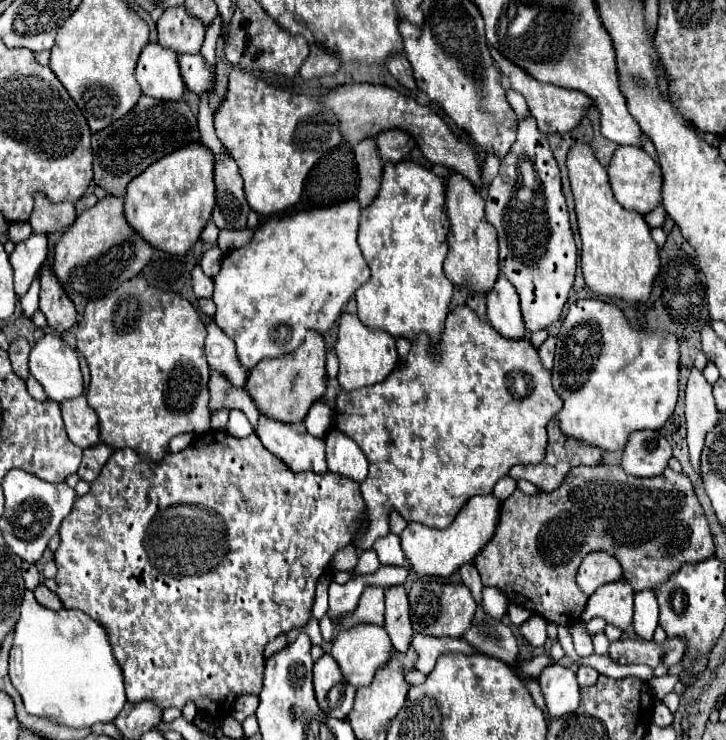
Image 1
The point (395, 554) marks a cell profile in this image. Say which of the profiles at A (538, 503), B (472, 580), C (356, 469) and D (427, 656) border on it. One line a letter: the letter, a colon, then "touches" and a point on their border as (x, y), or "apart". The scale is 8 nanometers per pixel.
A: apart
B: apart
C: apart
D: apart

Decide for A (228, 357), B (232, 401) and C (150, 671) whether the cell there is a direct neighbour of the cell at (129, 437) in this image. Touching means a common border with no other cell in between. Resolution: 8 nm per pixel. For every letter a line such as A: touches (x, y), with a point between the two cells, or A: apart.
A: touches (204, 349)
B: touches (209, 392)
C: touches (141, 458)

